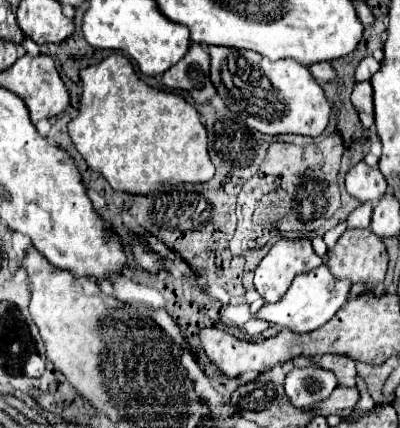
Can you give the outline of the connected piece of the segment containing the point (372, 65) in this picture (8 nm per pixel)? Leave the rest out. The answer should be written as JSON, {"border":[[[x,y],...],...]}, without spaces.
{"border":[[[366,56],[362,62],[360,62],[360,66],[356,68],[356,80],[358,82],[364,82],[364,80],[370,80],[376,72],[378,72],[378,62],[372,58],[372,56]]]}

